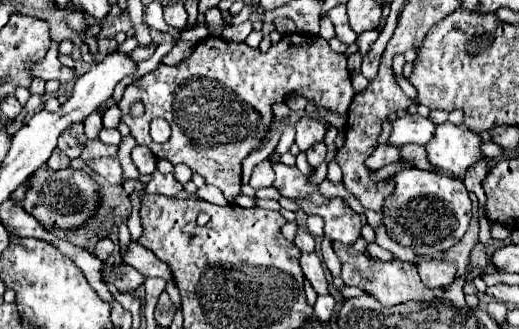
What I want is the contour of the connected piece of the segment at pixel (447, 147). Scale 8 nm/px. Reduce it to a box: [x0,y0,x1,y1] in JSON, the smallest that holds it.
[425,122,483,176]

